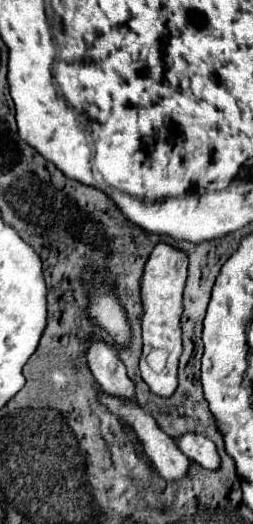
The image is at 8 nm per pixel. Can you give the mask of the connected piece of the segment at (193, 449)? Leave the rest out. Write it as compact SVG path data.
M186 433L174 439L178 449L190 459L200 463L206 469L216 469L220 463L216 445L206 437L206 435L196 435L196 433Z

